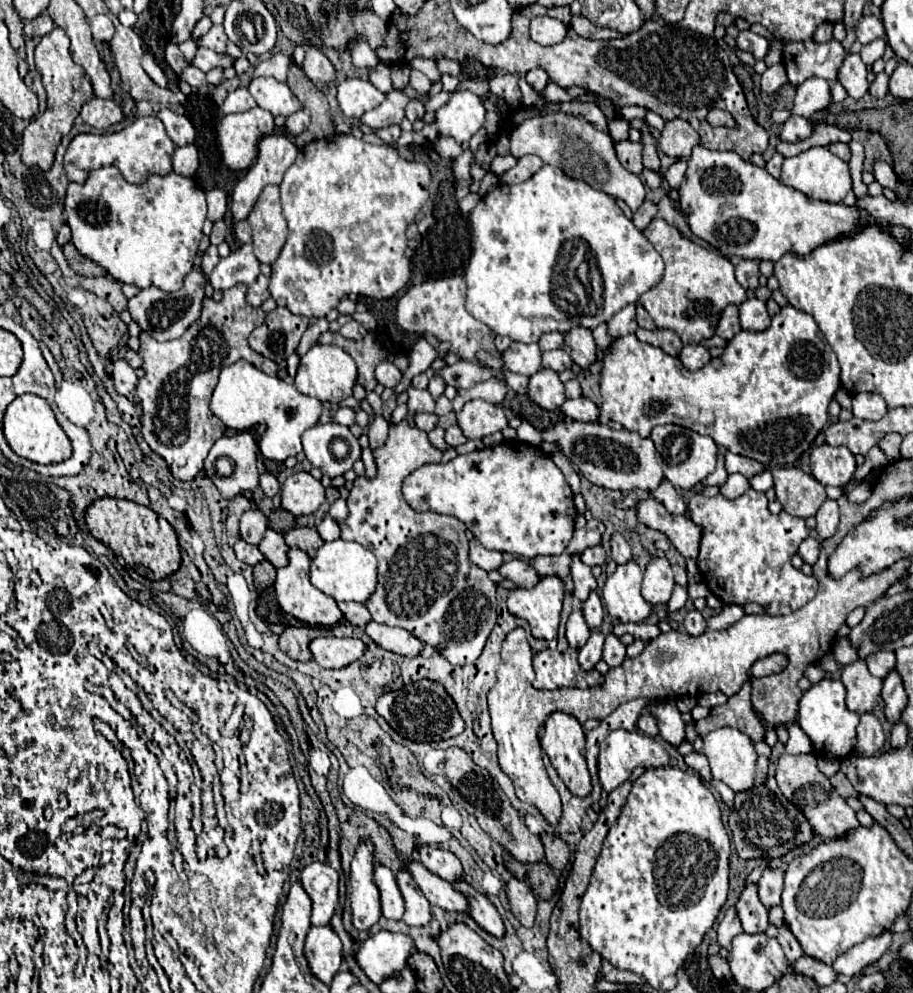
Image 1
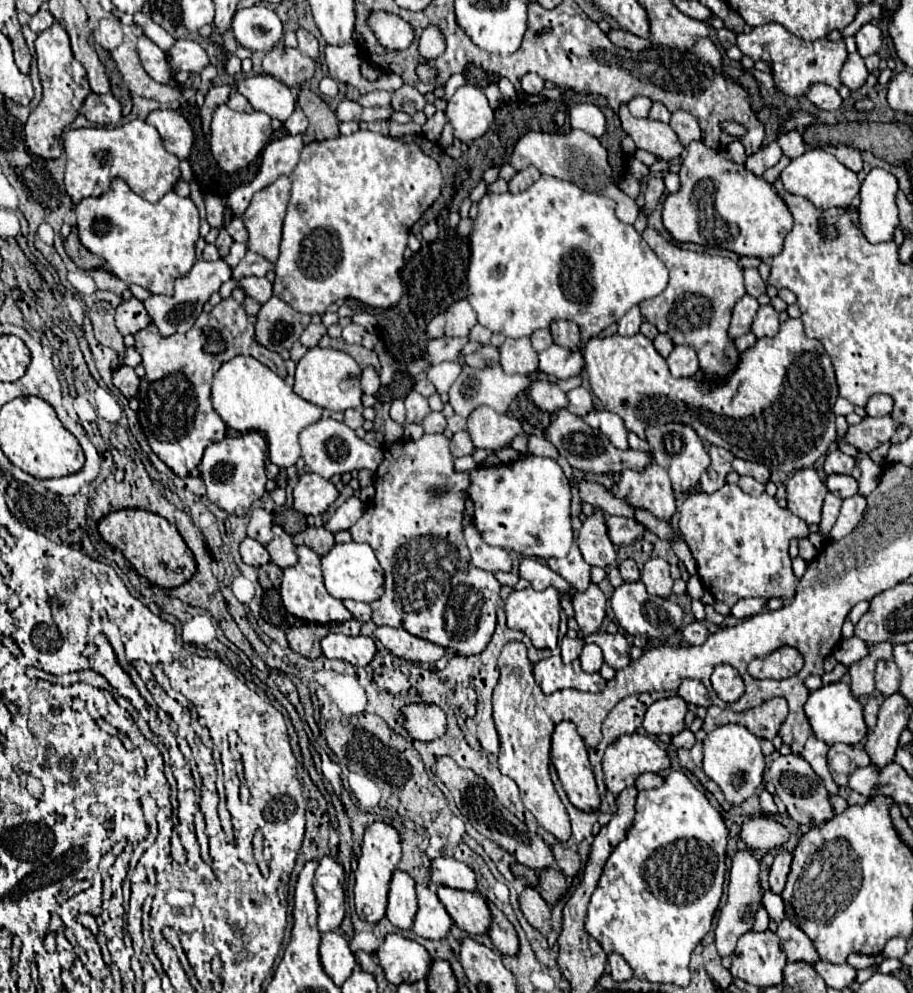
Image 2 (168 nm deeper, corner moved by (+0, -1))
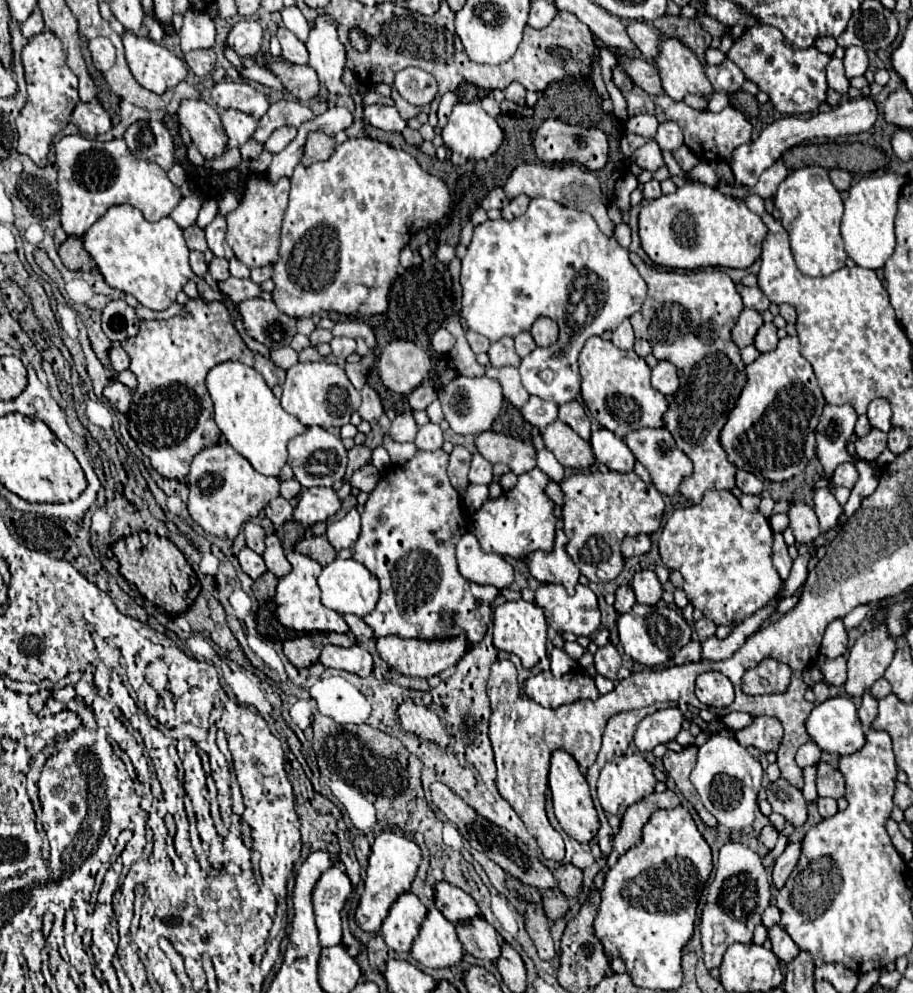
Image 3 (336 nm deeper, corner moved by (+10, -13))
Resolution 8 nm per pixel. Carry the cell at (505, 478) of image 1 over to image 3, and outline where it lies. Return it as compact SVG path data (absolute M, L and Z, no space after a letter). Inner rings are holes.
M534 468L518 476L516 490L504 492L496 500L486 500L482 508L474 512L472 534L482 542L482 548L486 552L496 552L522 560L534 550L552 550L556 518L552 512L554 502L550 502L550 498L546 498L544 494L544 486L548 482L550 478L540 468Z

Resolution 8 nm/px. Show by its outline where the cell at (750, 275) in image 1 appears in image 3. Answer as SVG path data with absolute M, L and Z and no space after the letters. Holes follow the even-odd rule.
M756 286L756 288L742 288L740 290L740 294L742 294L742 298L744 298L744 306L746 308L754 308L754 310L758 310L758 312L764 312L764 310L768 310L770 308L770 300L766 298L766 294Z

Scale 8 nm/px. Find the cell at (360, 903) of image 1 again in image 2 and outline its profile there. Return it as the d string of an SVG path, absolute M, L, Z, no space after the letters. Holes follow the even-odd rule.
M374 822L366 826L364 838L360 844L360 854L358 854L358 866L356 866L356 884L354 884L354 900L356 900L356 912L360 920L366 922L378 922L384 916L386 910L386 896L388 896L388 882L392 872L398 868L400 862L400 838L398 832L384 824L384 822Z

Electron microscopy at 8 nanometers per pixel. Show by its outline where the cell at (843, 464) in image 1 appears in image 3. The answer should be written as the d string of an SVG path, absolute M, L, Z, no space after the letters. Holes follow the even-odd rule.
M846 462L842 466L838 466L834 470L834 476L832 476L832 484L834 486L846 486L846 488L852 488L858 480L858 470L852 462Z

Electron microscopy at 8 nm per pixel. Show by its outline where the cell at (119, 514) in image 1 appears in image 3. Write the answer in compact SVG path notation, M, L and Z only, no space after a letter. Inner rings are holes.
M140 532L118 540L112 546L112 552L120 562L120 574L130 584L134 584L140 590L140 594L144 594L150 602L154 602L170 614L184 614L200 594L200 588L192 588L192 566L168 538Z

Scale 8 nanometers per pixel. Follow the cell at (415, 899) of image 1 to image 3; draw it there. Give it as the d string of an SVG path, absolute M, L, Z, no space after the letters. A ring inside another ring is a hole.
M428 910L426 922L422 924L422 930L418 938L414 940L414 946L410 954L428 968L450 968L462 962L464 948L458 940L456 926L448 922L440 910Z

